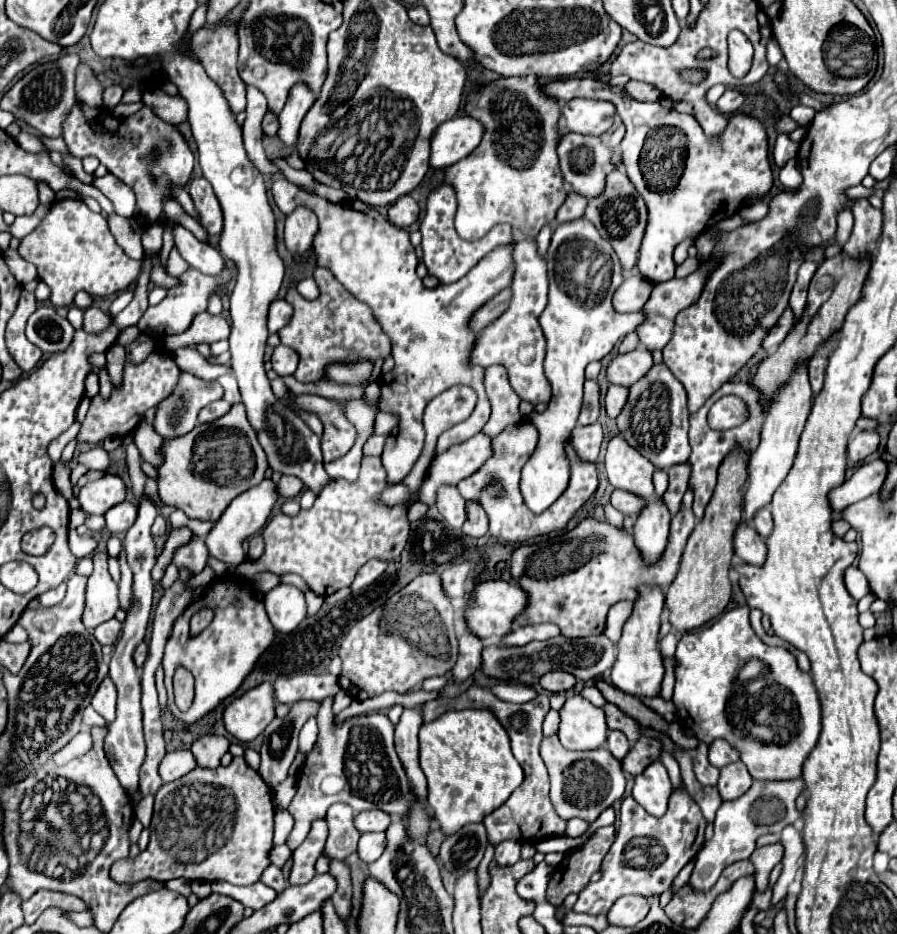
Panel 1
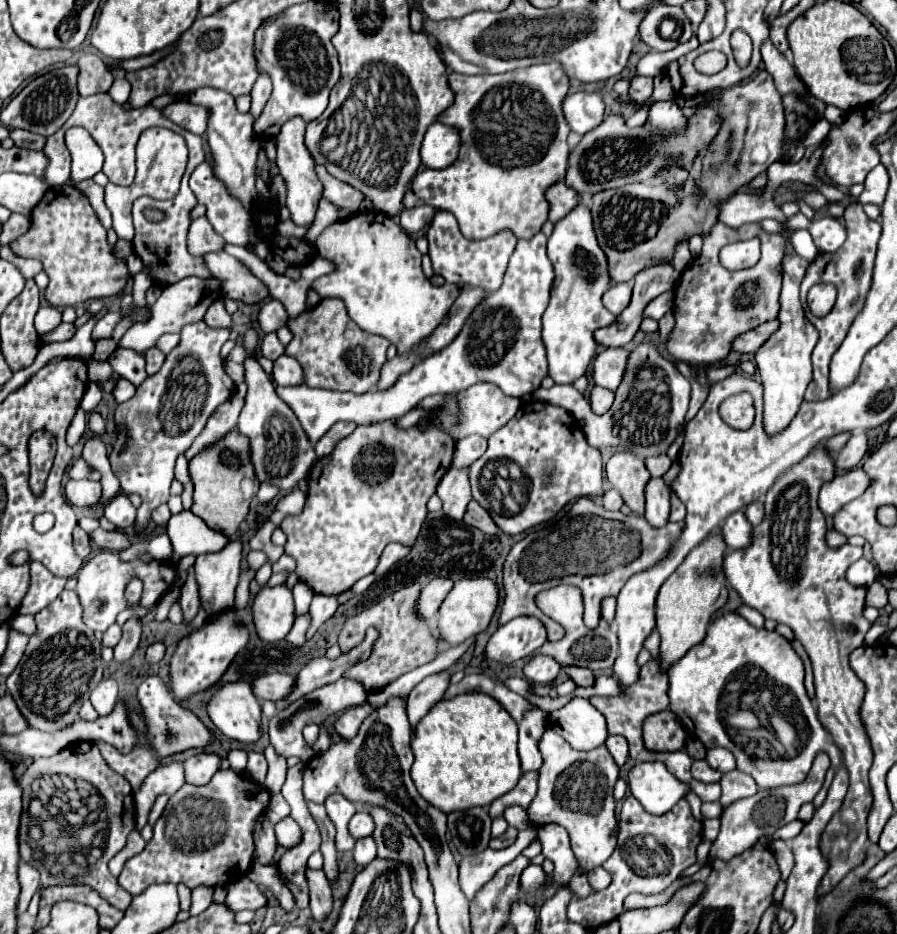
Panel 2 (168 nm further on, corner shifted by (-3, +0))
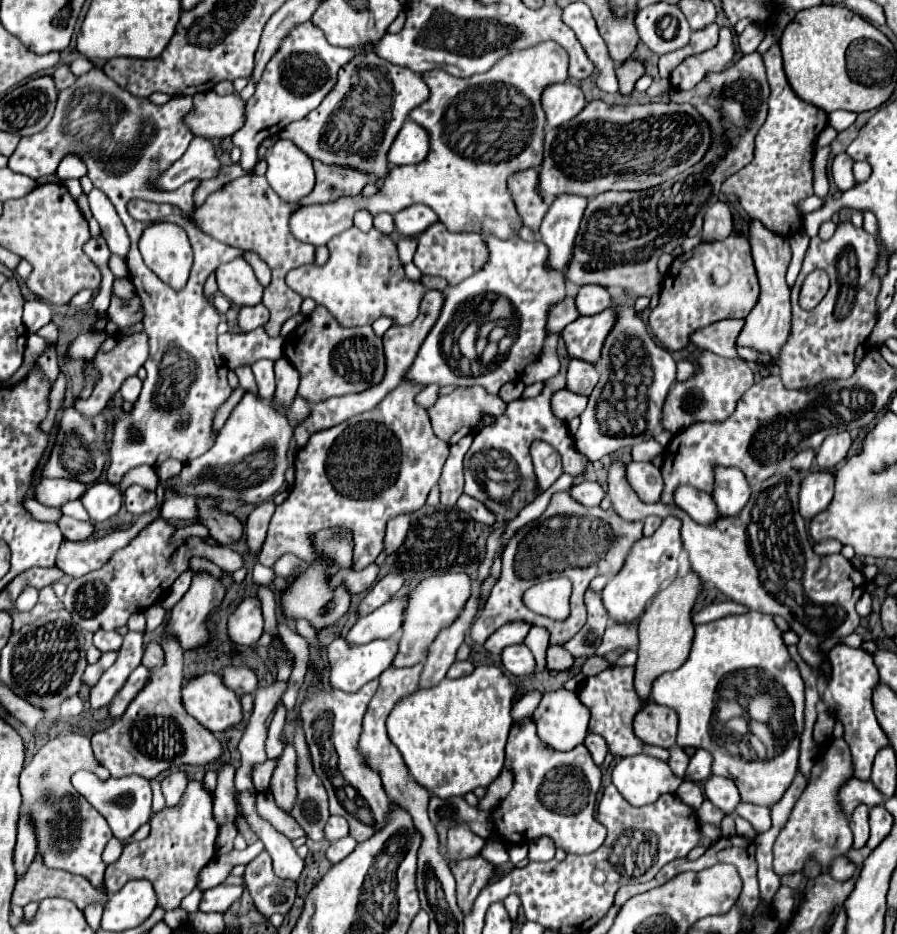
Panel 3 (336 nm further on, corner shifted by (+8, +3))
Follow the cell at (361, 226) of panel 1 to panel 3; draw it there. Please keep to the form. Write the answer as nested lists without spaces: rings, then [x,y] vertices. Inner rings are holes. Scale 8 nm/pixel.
[[[351,227],[333,237],[327,247],[329,259],[325,265],[303,265],[289,271],[285,278],[287,285],[303,299],[311,297],[317,305],[327,307],[341,327],[373,325],[379,317],[393,317],[395,325],[407,325],[417,317],[425,287],[405,277],[391,237],[377,229],[363,233]]]

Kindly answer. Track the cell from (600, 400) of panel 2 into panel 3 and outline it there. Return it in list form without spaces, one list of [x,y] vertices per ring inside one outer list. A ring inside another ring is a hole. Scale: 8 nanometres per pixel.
[[[559,389],[551,399],[553,413],[565,423],[571,421],[573,417],[579,417],[581,411],[585,409],[585,405],[587,405],[585,395],[577,395],[577,393],[571,393],[567,389]]]

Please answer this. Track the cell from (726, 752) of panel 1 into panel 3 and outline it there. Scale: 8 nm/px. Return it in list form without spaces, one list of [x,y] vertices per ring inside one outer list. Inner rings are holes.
[[[699,749],[691,761],[689,761],[689,767],[687,767],[687,773],[685,773],[685,781],[707,781],[711,777],[711,753],[705,751],[705,749]]]

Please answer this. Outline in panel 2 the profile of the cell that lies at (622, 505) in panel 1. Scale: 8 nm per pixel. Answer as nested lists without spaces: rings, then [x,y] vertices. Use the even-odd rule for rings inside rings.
[[[610,488],[610,490],[604,494],[602,504],[604,504],[604,508],[606,508],[606,510],[620,510],[620,508],[622,508],[622,504],[624,504],[624,500],[620,498],[620,492],[618,492],[618,490]]]

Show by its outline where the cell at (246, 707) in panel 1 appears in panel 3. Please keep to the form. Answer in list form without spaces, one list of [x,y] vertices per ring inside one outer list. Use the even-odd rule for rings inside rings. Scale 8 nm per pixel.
[[[203,673],[183,685],[185,711],[211,733],[235,727],[243,719],[239,697],[223,685],[221,675]]]

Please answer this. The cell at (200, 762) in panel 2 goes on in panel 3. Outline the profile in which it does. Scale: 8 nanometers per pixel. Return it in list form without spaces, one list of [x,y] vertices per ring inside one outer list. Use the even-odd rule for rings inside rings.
[[[181,771],[163,779],[161,781],[161,791],[163,791],[163,797],[165,797],[165,807],[175,807],[181,799],[185,787],[187,787],[187,777]]]

